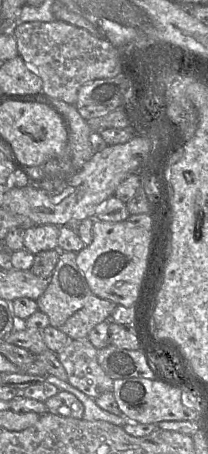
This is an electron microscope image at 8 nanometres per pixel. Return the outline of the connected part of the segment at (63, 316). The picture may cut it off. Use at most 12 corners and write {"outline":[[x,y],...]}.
{"outline":[[60,255],[36,300],[50,325],[87,338],[116,303],[93,294],[76,264]]}

